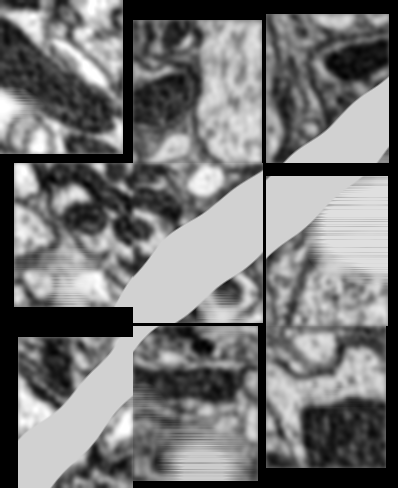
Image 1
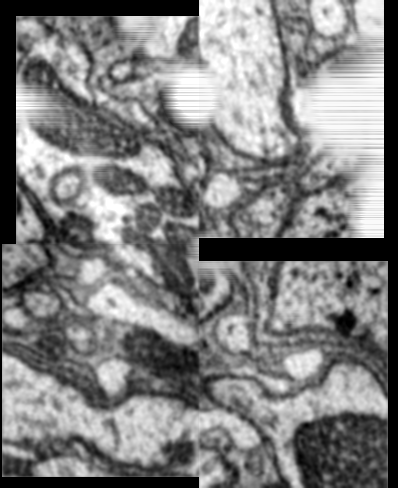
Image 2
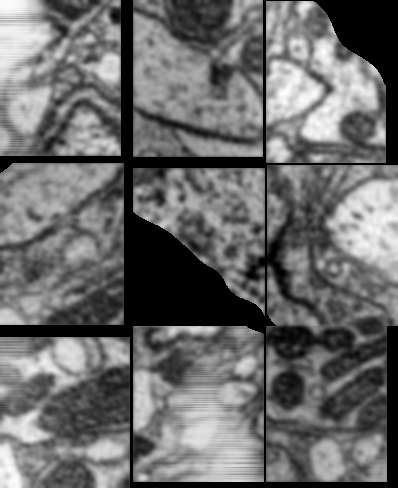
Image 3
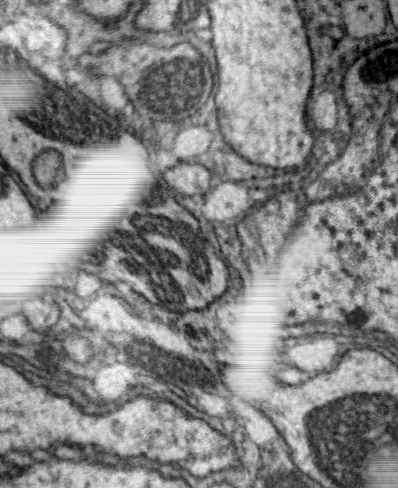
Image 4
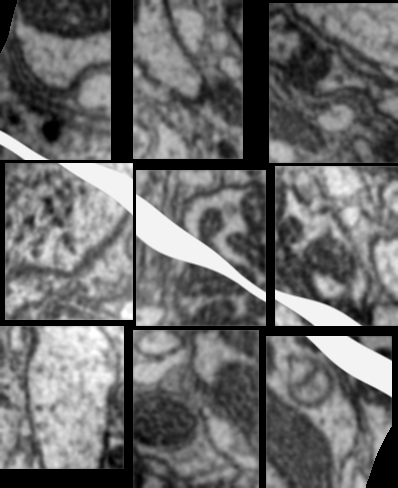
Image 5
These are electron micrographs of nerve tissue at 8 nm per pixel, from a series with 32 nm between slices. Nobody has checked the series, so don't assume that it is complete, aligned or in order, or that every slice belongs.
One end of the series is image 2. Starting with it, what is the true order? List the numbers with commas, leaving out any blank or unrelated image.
2, 4, 5, 1, 3

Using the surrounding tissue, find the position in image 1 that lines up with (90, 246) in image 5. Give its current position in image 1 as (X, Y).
(315, 263)

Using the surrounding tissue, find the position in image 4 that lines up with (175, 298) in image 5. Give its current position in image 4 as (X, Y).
(201, 225)

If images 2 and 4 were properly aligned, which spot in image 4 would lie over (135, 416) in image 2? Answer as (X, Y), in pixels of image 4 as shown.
(138, 413)

